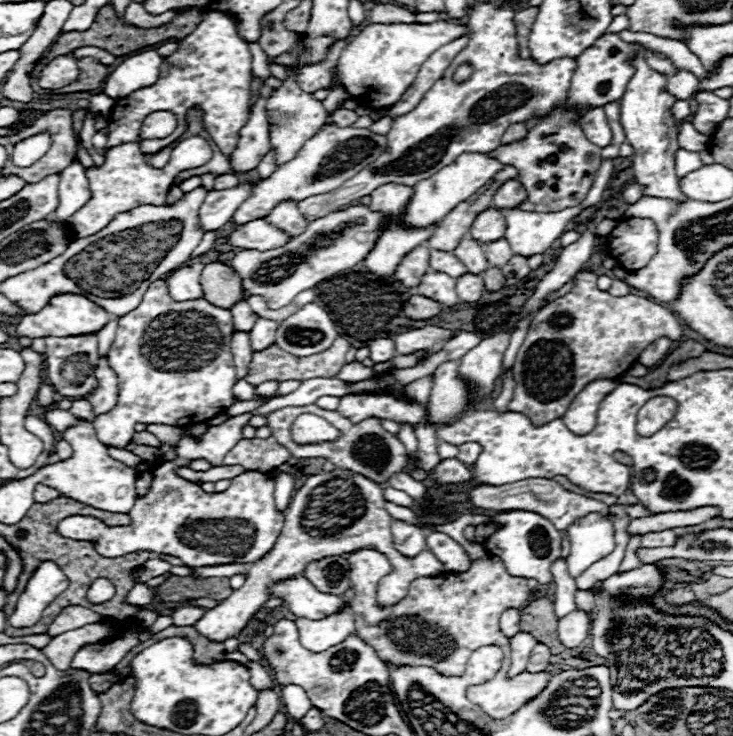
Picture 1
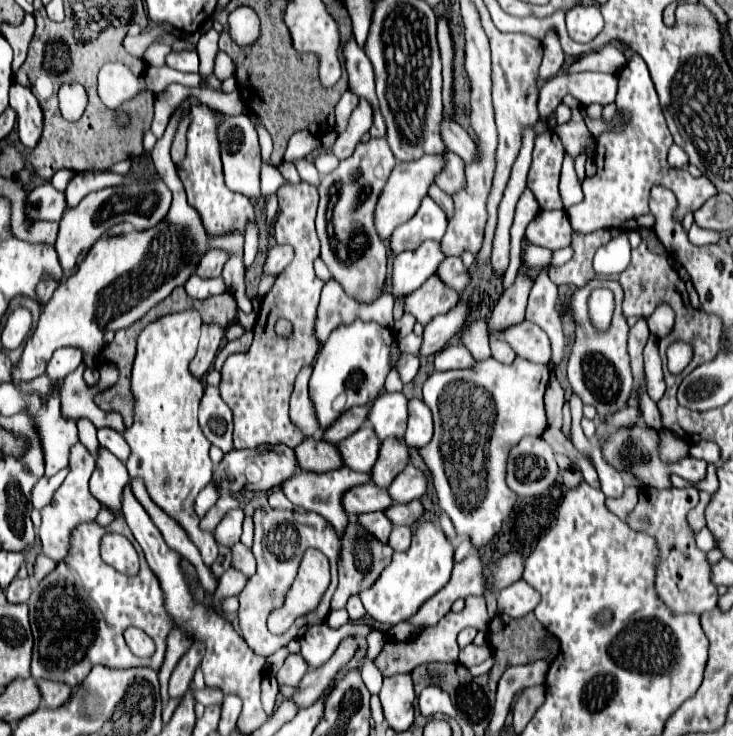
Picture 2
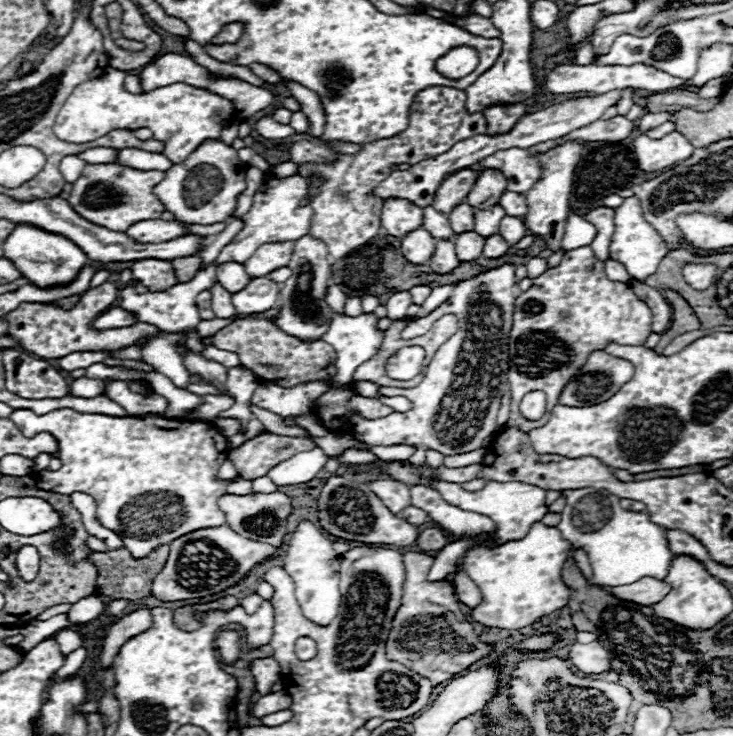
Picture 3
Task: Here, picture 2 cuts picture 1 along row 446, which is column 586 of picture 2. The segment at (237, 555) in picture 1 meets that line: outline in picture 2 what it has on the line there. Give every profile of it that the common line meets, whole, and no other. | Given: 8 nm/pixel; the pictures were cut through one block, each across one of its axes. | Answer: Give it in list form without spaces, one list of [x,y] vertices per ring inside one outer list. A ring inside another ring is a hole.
[[[634,54],[628,58],[626,66],[620,70],[620,86],[616,96],[616,108],[620,116],[626,116],[628,122],[620,130],[604,132],[596,138],[594,162],[596,174],[584,178],[582,190],[584,200],[572,208],[568,208],[568,220],[574,230],[588,234],[602,226],[616,226],[620,230],[636,230],[654,226],[654,218],[642,218],[650,214],[648,198],[652,184],[664,184],[676,194],[676,222],[680,222],[688,212],[698,210],[708,198],[716,194],[716,188],[708,178],[694,178],[688,170],[672,168],[666,162],[668,148],[672,146],[672,134],[666,126],[664,114],[660,110],[658,94],[652,86],[650,72],[646,62]]]

